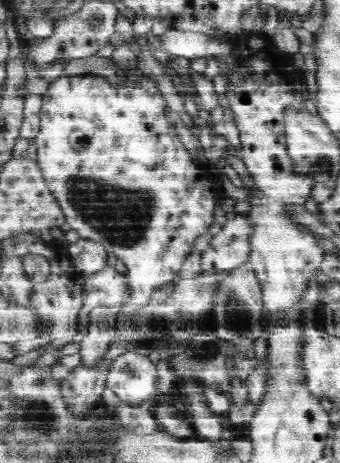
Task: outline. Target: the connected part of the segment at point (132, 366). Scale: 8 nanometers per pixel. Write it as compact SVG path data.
M123 352L107 366L106 387L129 405L147 405L158 393L157 366L145 355Z

